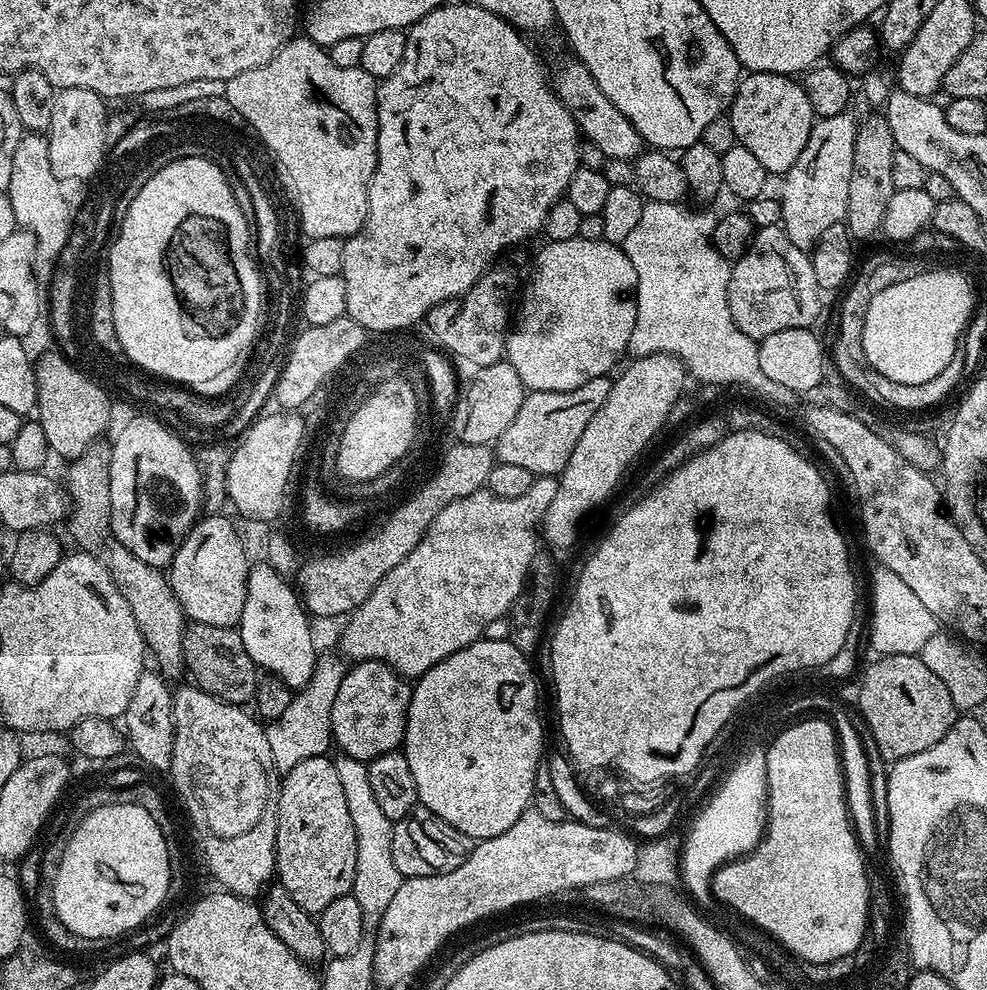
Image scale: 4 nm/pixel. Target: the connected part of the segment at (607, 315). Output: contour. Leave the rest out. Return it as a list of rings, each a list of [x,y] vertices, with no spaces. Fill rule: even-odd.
[[[575,236],[572,240],[553,240],[545,245],[532,264],[532,273],[524,288],[524,301],[521,304],[519,301],[508,333],[506,359],[518,370],[518,378],[522,378],[525,389],[565,392],[590,382],[590,378],[608,376],[620,355],[627,353],[635,324],[638,277],[623,247],[606,239],[587,240]]]

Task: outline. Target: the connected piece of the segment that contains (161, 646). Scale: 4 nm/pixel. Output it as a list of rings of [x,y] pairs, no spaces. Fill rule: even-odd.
[[[82,490],[82,496],[70,497],[70,521],[72,520],[72,536],[76,539],[75,547],[98,558],[98,562],[106,566],[114,586],[118,586],[130,610],[134,610],[134,618],[144,635],[147,651],[151,659],[152,656],[156,659],[155,667],[165,677],[173,678],[184,668],[186,617],[169,577],[161,569],[142,562],[142,558],[126,550],[126,546],[118,542],[110,518],[110,496],[86,496],[86,492],[88,490]]]

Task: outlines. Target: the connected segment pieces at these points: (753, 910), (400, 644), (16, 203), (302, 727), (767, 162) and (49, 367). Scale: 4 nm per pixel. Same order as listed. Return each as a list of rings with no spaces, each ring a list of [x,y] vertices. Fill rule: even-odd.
[[[804,724],[804,728],[796,728],[796,732],[788,732],[788,736],[781,736],[780,743],[773,749],[772,753],[772,836],[768,836],[768,844],[762,846],[756,846],[756,856],[750,858],[740,858],[739,860],[733,860],[723,867],[719,867],[716,870],[715,876],[712,877],[711,893],[717,901],[721,904],[729,904],[733,913],[739,913],[745,921],[749,921],[756,925],[757,928],[763,930],[772,940],[779,942],[791,955],[794,957],[797,952],[805,952],[808,957],[813,959],[825,959],[829,960],[834,954],[838,954],[839,951],[848,952],[852,950],[856,945],[856,939],[862,934],[863,925],[863,890],[869,883],[869,873],[866,871],[865,857],[860,857],[860,851],[862,851],[861,845],[856,839],[856,834],[852,826],[851,819],[848,814],[848,802],[846,799],[846,793],[844,790],[844,779],[840,776],[836,776],[836,752],[832,752],[832,732],[828,732],[828,728],[824,728],[824,724]]]
[[[538,476],[533,479],[530,490],[526,490],[526,494],[522,494],[522,498],[498,498],[492,492],[481,490],[474,494],[466,494],[466,498],[458,498],[454,502],[450,502],[450,506],[446,506],[438,514],[438,518],[434,518],[434,522],[430,522],[426,534],[414,546],[414,550],[410,550],[410,554],[406,554],[406,558],[402,558],[402,562],[398,562],[398,566],[394,566],[394,570],[390,570],[390,574],[386,574],[386,578],[382,578],[382,582],[378,582],[378,586],[374,586],[370,598],[366,598],[366,602],[362,602],[360,607],[347,617],[346,623],[348,625],[345,626],[344,633],[340,636],[339,651],[349,661],[377,660],[383,664],[389,664],[400,676],[419,678],[438,662],[450,658],[450,654],[454,654],[466,646],[470,646],[475,640],[481,639],[486,626],[490,626],[490,622],[494,622],[494,618],[502,618],[511,613],[513,604],[523,590],[531,556],[538,551],[538,529],[541,527],[546,510],[550,510],[550,502],[554,502],[554,494],[558,494],[557,477]]]
[[[38,132],[21,135],[18,150],[14,150],[14,167],[10,169],[10,186],[6,194],[10,198],[10,206],[14,210],[17,225],[23,231],[34,234],[36,239],[34,275],[44,286],[52,280],[52,269],[55,268],[56,259],[70,238],[74,223],[74,212],[62,198],[60,182],[58,178],[54,178],[54,170],[50,166],[47,135]]]
[[[337,651],[319,653],[308,685],[293,695],[284,714],[267,725],[267,741],[278,772],[289,772],[306,758],[325,755],[331,749],[333,704],[347,669],[347,663]]]
[[[748,72],[741,79],[732,100],[730,119],[736,143],[756,155],[769,174],[786,173],[798,162],[798,154],[802,154],[814,123],[810,98],[806,98],[803,83],[791,76],[765,72]]]
[[[59,351],[48,352],[41,360],[35,361],[36,385],[38,386],[38,402],[36,412],[42,426],[42,434],[46,434],[46,442],[53,453],[65,456],[65,461],[77,460],[84,455],[93,444],[101,439],[100,436],[108,428],[108,423],[112,420],[112,404],[108,401],[108,396],[87,376],[84,372],[79,372],[70,361],[68,356]]]

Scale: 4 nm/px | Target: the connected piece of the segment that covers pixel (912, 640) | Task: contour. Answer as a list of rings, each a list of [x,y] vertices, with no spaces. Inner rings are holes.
[[[873,567],[872,572],[872,648],[880,656],[917,655],[926,642],[938,633],[938,621],[920,599],[894,574],[894,570]]]

